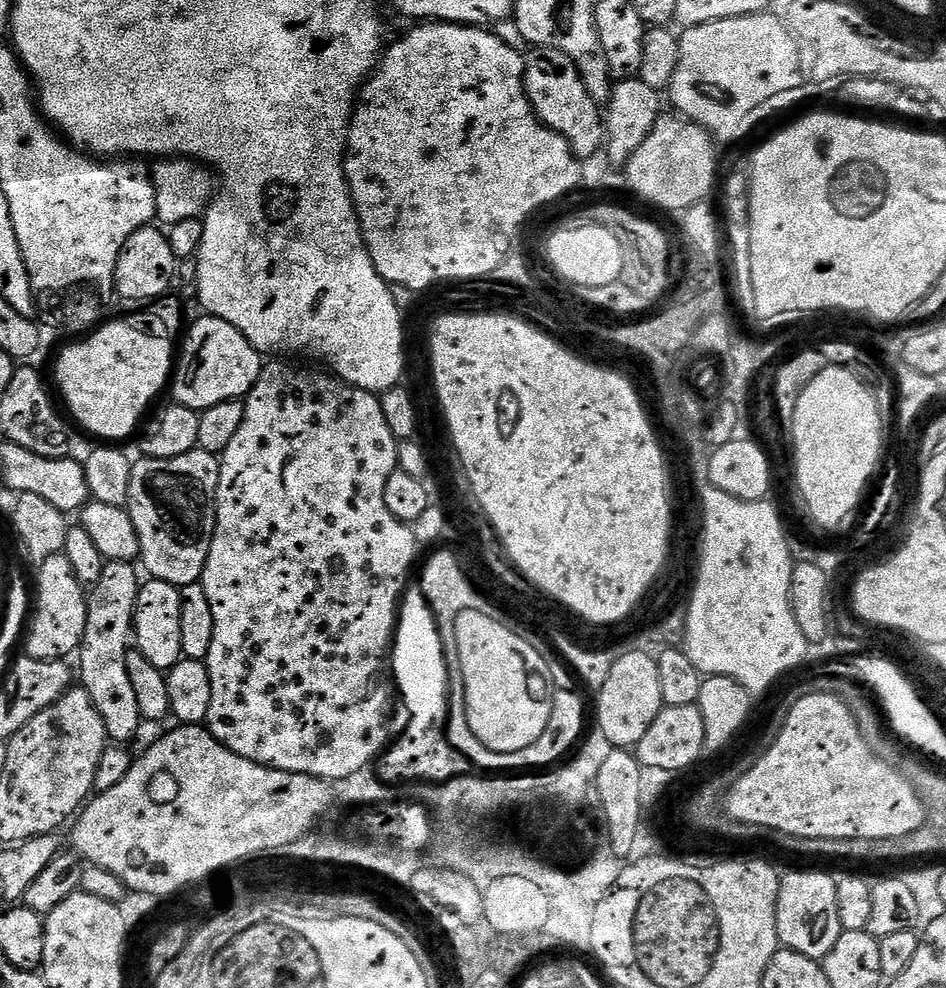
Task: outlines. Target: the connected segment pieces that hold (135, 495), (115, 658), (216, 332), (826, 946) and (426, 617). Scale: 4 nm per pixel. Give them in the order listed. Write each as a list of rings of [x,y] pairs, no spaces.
[[[193,450],[178,454],[178,458],[140,458],[133,463],[130,474],[130,494],[126,505],[134,530],[138,530],[139,559],[144,560],[143,571],[153,580],[170,582],[182,589],[195,584],[204,575],[204,567],[210,554],[210,542],[216,525],[216,491],[220,477],[219,459],[211,452]]]
[[[109,560],[102,570],[102,578],[91,585],[87,593],[86,630],[80,640],[79,687],[90,694],[94,710],[102,714],[109,741],[124,746],[140,732],[142,717],[138,710],[138,697],[134,695],[134,686],[130,683],[130,673],[126,670],[126,658],[134,640],[134,621],[136,603],[142,583],[141,573],[136,573],[137,565],[132,562]]]
[[[201,315],[201,320],[196,320],[187,329],[186,335],[183,337],[184,345],[179,345],[178,359],[174,364],[174,379],[170,384],[170,392],[172,388],[173,401],[187,408],[195,408],[203,410],[210,406],[218,406],[218,402],[226,402],[227,400],[238,400],[247,397],[253,386],[256,385],[257,378],[260,377],[260,369],[262,367],[261,353],[257,352],[254,346],[250,346],[250,342],[238,330],[234,330],[234,326],[230,326],[230,322],[222,322],[222,318],[217,316]]]
[[[824,872],[783,873],[778,890],[776,925],[778,938],[787,951],[823,961],[824,956],[834,950],[834,942],[838,942],[842,931],[838,922],[836,876],[827,876]]]
[[[419,587],[407,589],[398,612],[398,627],[394,633],[394,651],[390,656],[394,684],[408,703],[413,726],[425,739],[443,735],[448,714],[448,671],[442,654],[442,642],[436,629],[436,619],[424,601]]]

